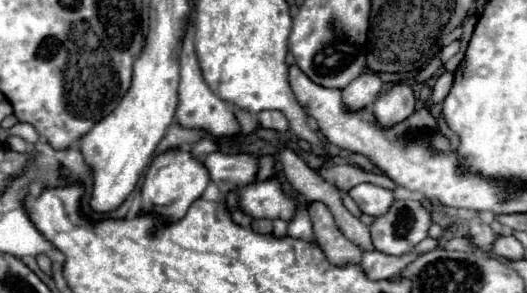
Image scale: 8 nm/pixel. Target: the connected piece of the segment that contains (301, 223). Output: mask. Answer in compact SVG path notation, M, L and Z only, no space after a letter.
M301 204L297 208L297 214L295 214L293 222L289 222L287 234L293 236L293 238L305 238L305 240L313 242L313 228L311 228L311 220L309 220L305 204Z

